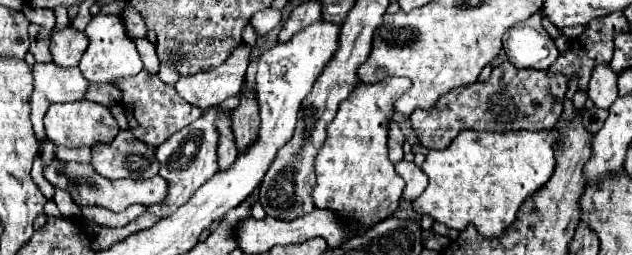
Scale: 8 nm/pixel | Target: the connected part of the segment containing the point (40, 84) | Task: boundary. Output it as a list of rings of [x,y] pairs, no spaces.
[[[54,62],[34,64],[32,74],[34,74],[34,94],[30,98],[30,106],[32,106],[30,120],[36,138],[42,140],[46,136],[42,118],[48,106],[54,102],[84,100],[90,82],[82,78],[82,72],[78,68],[60,68]]]

